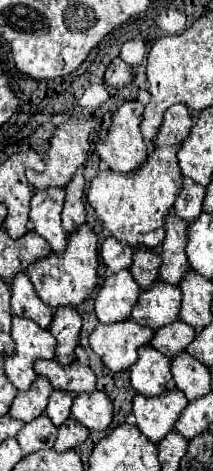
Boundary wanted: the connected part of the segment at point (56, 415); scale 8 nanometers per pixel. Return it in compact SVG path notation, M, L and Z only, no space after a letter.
M54 391L46 407L46 417L50 417L50 421L56 427L60 427L70 417L70 407L72 407L72 393Z

